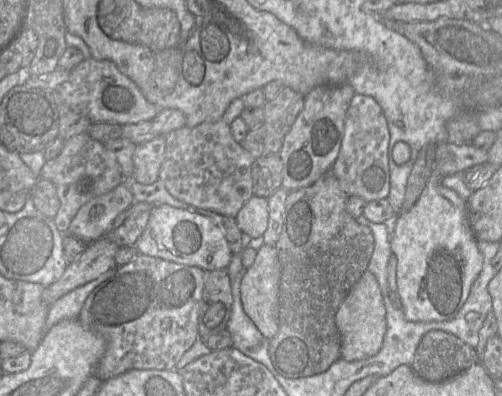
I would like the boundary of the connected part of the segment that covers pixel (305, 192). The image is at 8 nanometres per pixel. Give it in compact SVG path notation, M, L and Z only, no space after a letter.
M331 169L324 172L312 185L290 191L287 195L282 231L275 245L280 262L279 328L277 334L269 340L268 352L274 368L283 377L296 379L317 375L325 372L332 363L341 358L341 336L336 327L335 315L354 285L368 269L368 261L374 248L374 238L370 228L358 223L355 218L348 213L346 209L347 197L348 195L341 189Z

